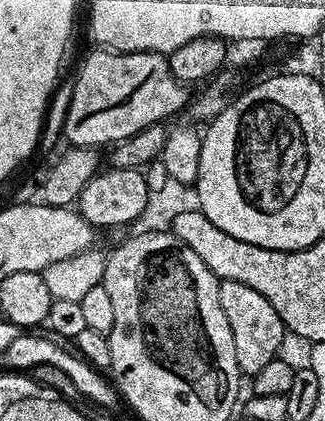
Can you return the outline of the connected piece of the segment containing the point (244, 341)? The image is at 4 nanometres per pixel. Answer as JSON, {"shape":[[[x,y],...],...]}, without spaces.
{"shape":[[[220,280],[218,302],[222,305],[222,313],[226,313],[226,321],[234,337],[234,357],[238,357],[241,376],[256,375],[258,369],[277,359],[279,346],[282,345],[286,332],[282,317],[274,313],[274,305],[270,305],[270,301],[262,297],[262,293],[250,289],[250,285],[242,285],[242,281]]]}

